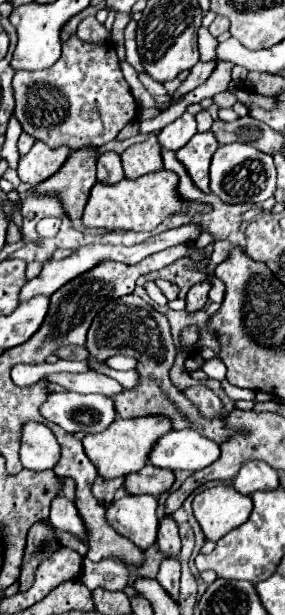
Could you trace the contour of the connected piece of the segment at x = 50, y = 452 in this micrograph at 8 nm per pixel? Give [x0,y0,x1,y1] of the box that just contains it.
[20,422,60,472]

